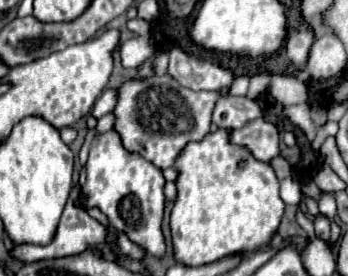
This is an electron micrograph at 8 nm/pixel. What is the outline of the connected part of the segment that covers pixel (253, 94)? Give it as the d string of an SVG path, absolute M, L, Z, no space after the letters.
M258 73L258 75L254 75L254 77L250 79L248 97L250 97L250 99L256 99L258 95L266 93L268 87L270 87L270 83L272 83L272 75L270 75L270 73Z

